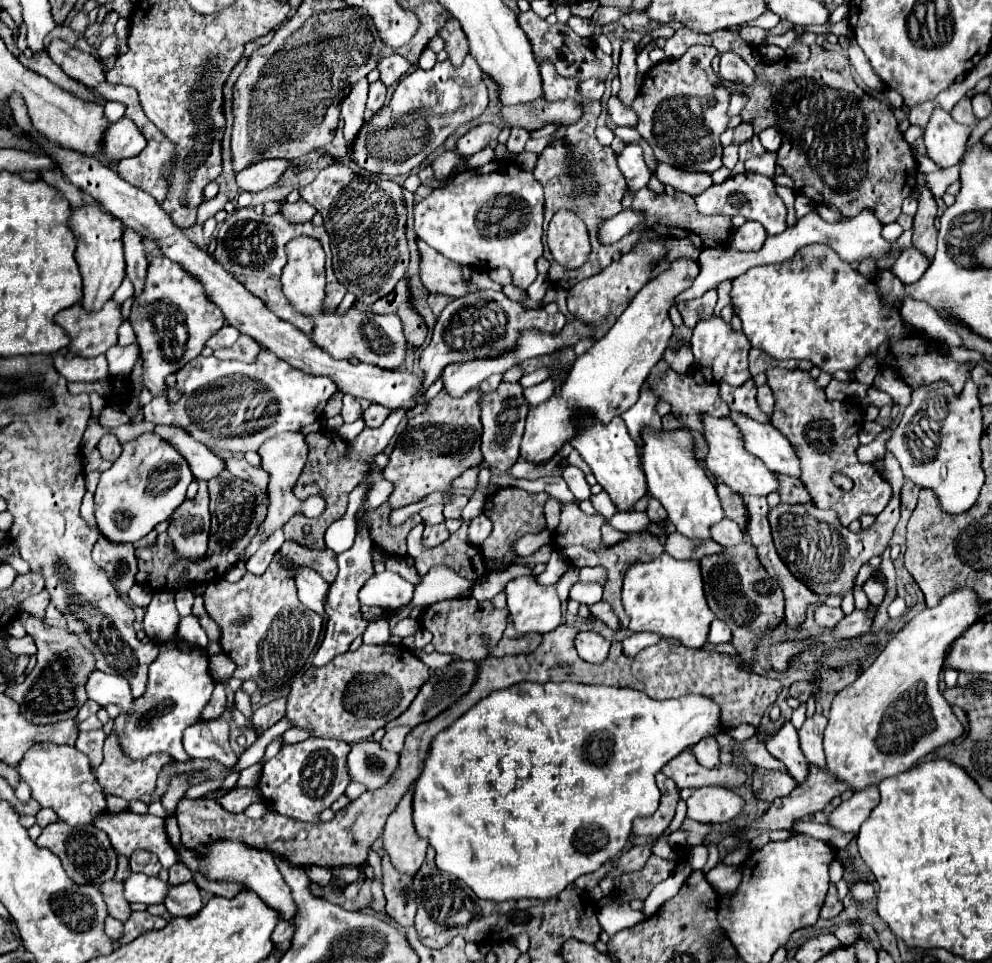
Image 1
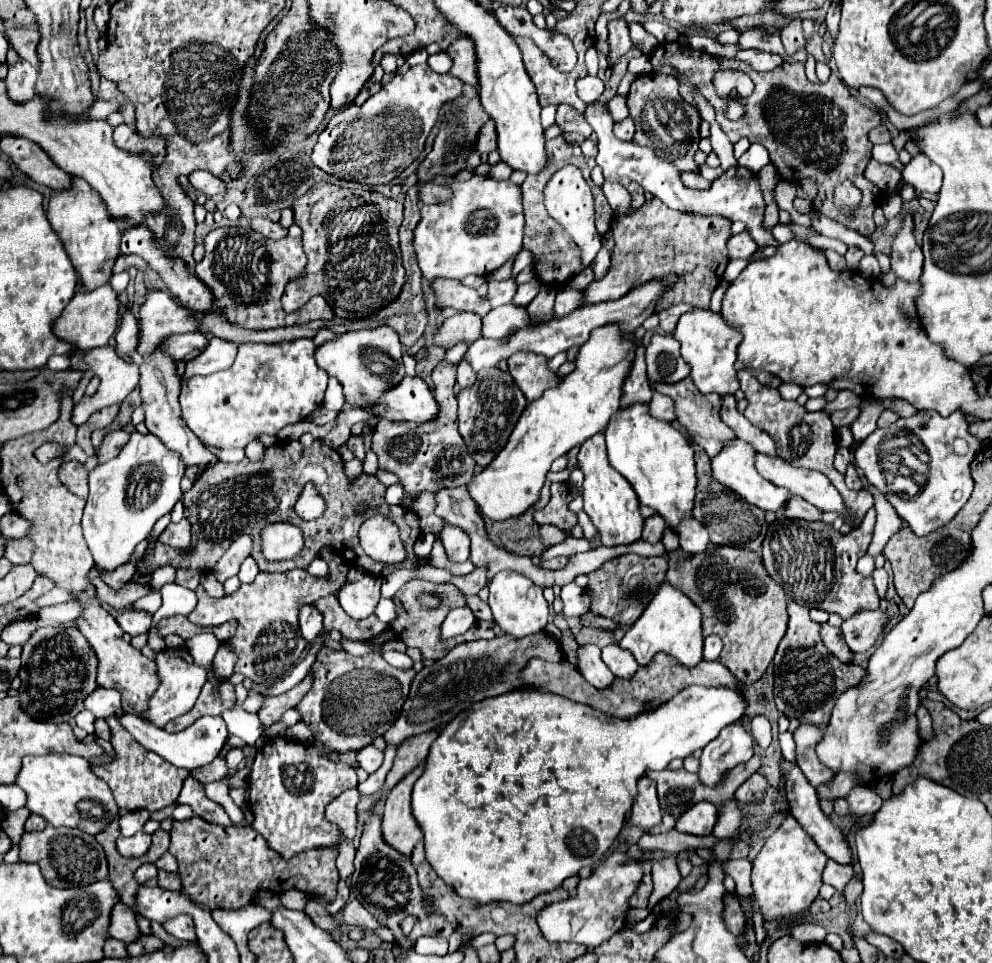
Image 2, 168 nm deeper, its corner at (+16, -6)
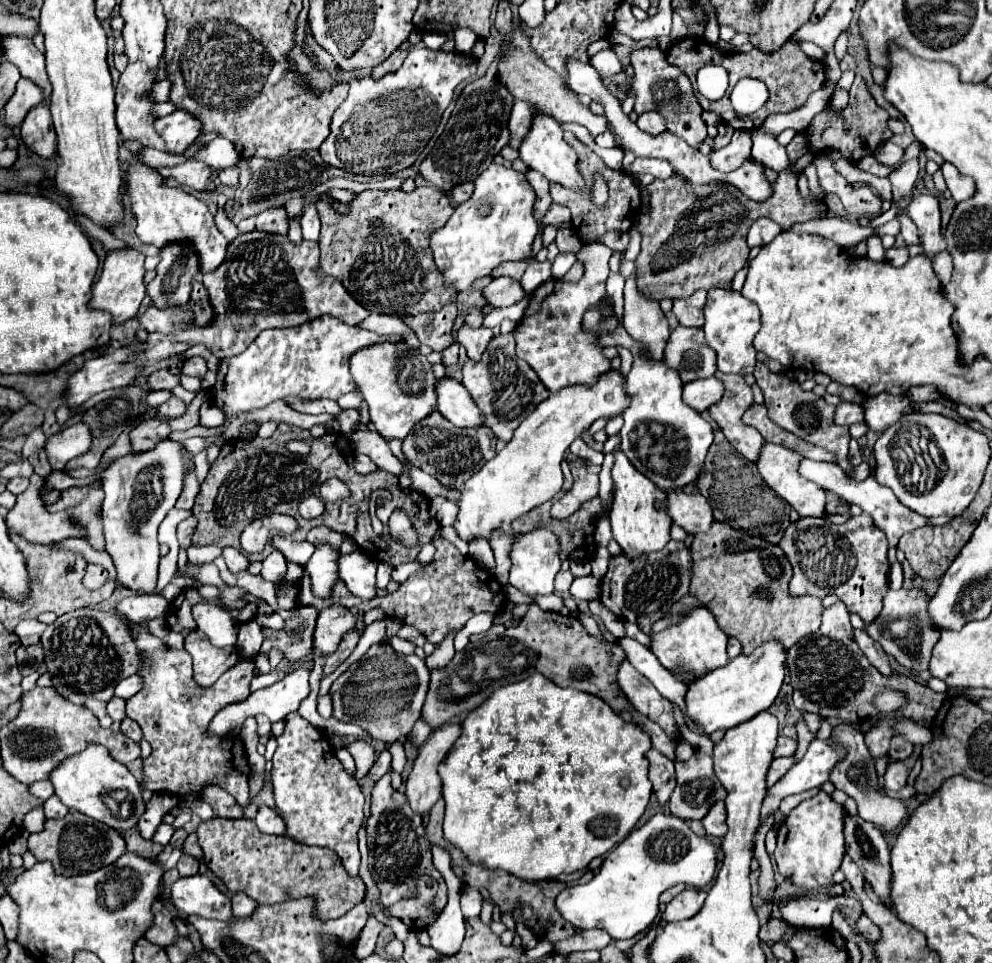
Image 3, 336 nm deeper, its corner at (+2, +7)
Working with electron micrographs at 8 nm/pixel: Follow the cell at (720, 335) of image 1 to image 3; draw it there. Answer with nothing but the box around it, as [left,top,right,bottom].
[704,288,760,374]

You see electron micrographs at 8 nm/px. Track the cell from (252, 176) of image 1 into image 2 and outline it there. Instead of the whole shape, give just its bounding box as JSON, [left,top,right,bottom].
[190,171,226,197]

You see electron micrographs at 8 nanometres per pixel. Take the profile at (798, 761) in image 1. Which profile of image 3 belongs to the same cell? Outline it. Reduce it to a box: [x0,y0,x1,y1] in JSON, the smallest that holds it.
[846,816,890,908]

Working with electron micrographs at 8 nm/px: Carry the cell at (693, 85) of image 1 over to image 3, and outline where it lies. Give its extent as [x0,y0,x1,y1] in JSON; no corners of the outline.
[630,48,706,148]

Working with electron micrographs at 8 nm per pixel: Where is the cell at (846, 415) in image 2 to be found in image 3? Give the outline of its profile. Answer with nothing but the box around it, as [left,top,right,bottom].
[834,402,864,426]

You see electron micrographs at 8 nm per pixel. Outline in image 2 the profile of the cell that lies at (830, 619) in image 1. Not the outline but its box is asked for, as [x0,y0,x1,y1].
[820,623,852,663]

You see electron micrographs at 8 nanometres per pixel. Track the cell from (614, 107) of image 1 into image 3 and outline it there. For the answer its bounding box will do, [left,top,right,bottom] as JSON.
[638,112,666,134]

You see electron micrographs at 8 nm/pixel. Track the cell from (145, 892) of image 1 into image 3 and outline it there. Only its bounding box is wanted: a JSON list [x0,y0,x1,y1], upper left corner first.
[172,876,230,920]

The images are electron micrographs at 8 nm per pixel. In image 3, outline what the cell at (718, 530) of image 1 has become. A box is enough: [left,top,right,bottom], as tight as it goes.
[656,488,714,534]

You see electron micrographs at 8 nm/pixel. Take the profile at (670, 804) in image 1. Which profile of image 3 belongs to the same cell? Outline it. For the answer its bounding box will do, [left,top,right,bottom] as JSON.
[646,748,676,804]

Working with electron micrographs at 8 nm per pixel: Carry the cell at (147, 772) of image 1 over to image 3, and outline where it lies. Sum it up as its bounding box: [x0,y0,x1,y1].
[126,622,274,808]

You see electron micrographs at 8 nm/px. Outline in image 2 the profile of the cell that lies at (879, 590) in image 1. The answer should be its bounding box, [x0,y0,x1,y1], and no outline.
[762,509,880,619]

